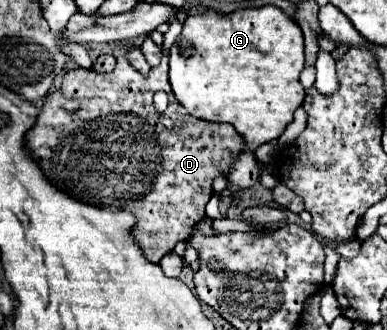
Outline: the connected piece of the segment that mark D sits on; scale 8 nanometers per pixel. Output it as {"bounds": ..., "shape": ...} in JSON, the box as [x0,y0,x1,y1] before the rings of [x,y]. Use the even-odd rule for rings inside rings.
{"bounds":[24,57,246,263],"shape":[[[118,57],[116,69],[110,71],[110,73],[96,73],[96,71],[80,69],[80,67],[68,71],[68,73],[64,75],[64,79],[62,79],[62,87],[56,89],[56,91],[52,91],[52,93],[48,93],[48,95],[44,97],[44,105],[42,105],[38,117],[36,117],[34,127],[30,127],[30,129],[26,131],[24,143],[26,143],[26,149],[28,149],[28,153],[32,155],[32,159],[34,159],[34,161],[40,165],[40,169],[44,171],[46,179],[50,179],[50,181],[52,181],[60,191],[64,191],[68,197],[72,197],[72,199],[76,199],[76,201],[82,201],[82,203],[90,203],[90,205],[94,205],[94,207],[104,207],[104,209],[130,209],[130,211],[134,211],[134,215],[138,217],[138,223],[136,223],[132,235],[134,235],[134,239],[138,241],[140,249],[144,251],[144,257],[146,257],[148,261],[152,261],[152,263],[160,263],[160,259],[162,259],[166,253],[170,253],[180,239],[188,239],[188,237],[192,235],[194,225],[204,217],[204,207],[206,207],[206,203],[210,201],[210,197],[212,197],[212,193],[214,193],[214,191],[212,191],[212,181],[214,181],[216,177],[220,177],[220,175],[222,175],[222,177],[228,177],[232,163],[238,159],[238,155],[242,155],[242,151],[244,151],[244,147],[246,147],[246,145],[244,145],[244,139],[240,137],[240,133],[236,133],[236,129],[234,129],[232,125],[228,125],[228,123],[208,123],[208,121],[196,119],[196,117],[192,117],[192,115],[186,113],[186,109],[176,101],[176,97],[174,97],[174,93],[172,93],[172,89],[170,89],[170,83],[168,83],[168,59],[162,59],[160,65],[150,71],[148,77],[142,77],[136,69],[132,69],[132,65],[130,65],[130,61],[128,61],[126,57]],[[156,91],[166,91],[166,93],[170,95],[170,105],[168,105],[168,111],[166,111],[166,113],[158,113],[158,111],[154,109],[152,95],[154,95]],[[160,117],[170,117],[170,119],[174,121],[174,127],[172,127],[172,129],[166,129],[166,127],[162,125]]]}

